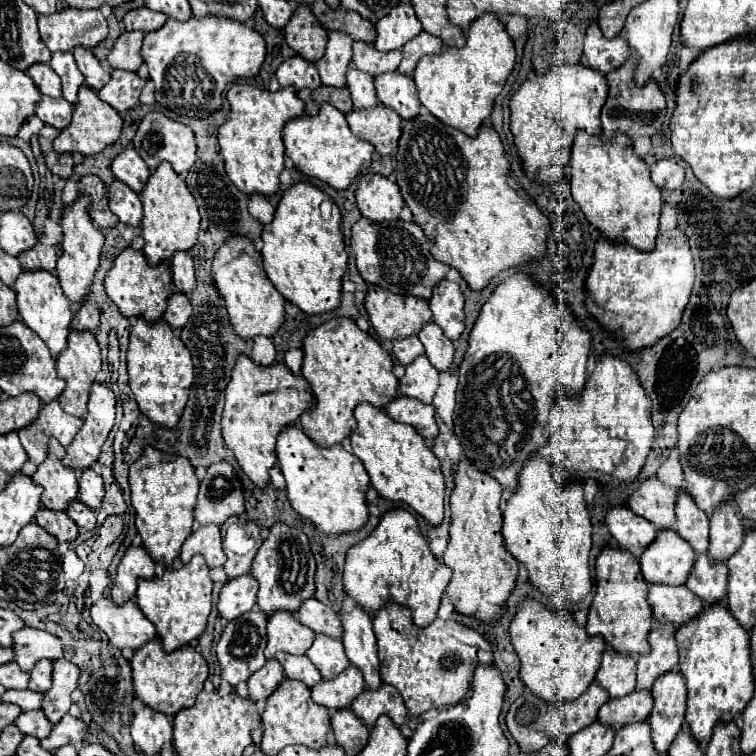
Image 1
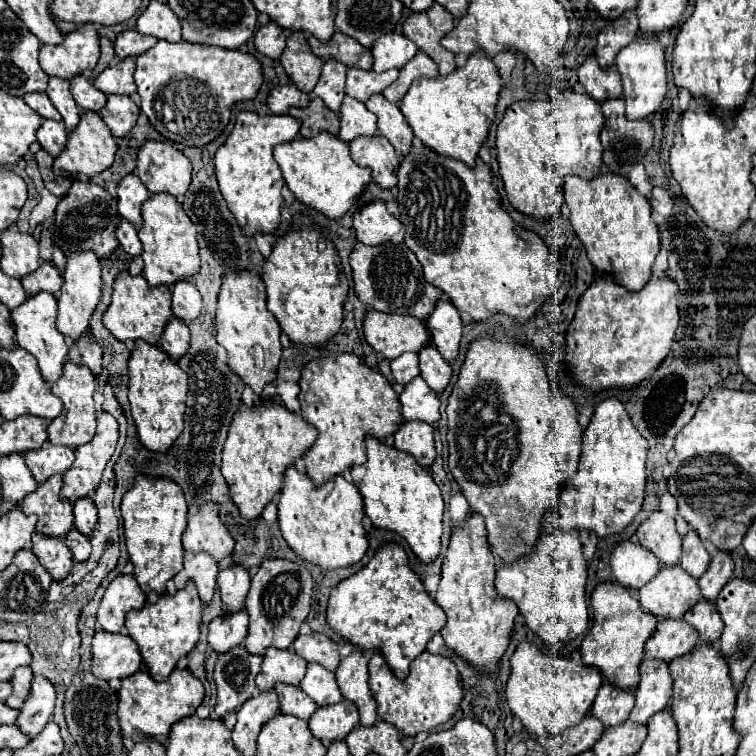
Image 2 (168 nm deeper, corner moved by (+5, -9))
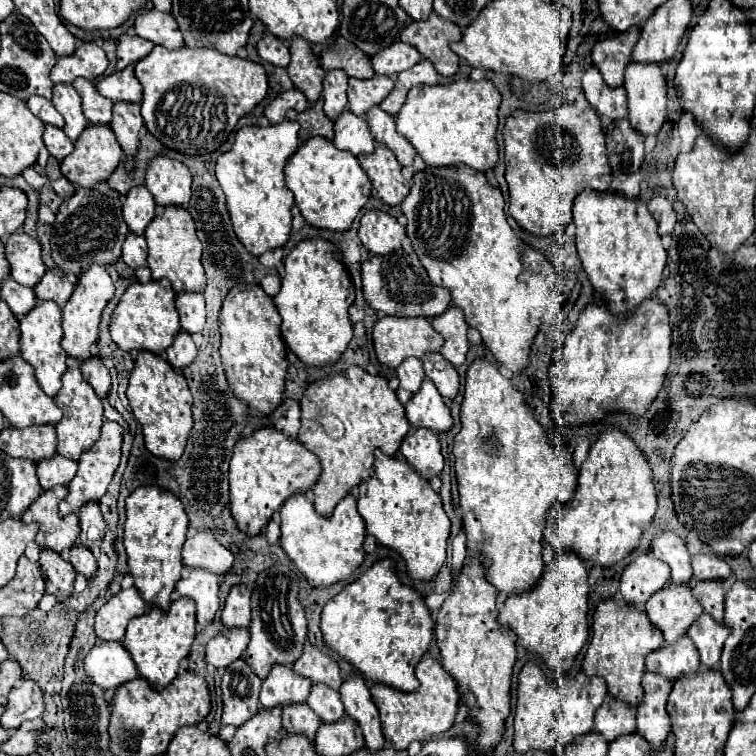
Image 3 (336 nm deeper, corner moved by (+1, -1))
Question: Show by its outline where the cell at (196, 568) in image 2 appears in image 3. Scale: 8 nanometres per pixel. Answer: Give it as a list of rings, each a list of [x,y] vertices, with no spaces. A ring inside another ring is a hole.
[[[191,568],[179,582],[177,590],[181,596],[193,598],[197,606],[197,630],[203,630],[219,608],[219,580],[217,574],[205,568]]]

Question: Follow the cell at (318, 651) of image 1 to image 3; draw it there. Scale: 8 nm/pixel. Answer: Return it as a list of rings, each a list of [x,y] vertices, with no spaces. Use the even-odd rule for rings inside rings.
[[[315,682],[311,686],[311,694],[307,698],[307,704],[317,712],[317,716],[323,720],[323,722],[333,722],[333,720],[339,720],[345,710],[343,710],[343,702],[339,698],[339,692],[321,684],[321,682]]]

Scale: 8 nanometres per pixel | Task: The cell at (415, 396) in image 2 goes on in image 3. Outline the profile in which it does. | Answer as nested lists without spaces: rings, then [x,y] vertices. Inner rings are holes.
[[[429,378],[423,380],[419,392],[415,392],[411,400],[405,404],[405,412],[407,420],[417,428],[425,426],[435,432],[445,432],[453,426],[449,408]]]

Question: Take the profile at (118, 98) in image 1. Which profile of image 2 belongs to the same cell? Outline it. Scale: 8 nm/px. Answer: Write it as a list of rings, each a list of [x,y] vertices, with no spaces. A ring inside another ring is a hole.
[[[109,96],[101,118],[115,138],[125,138],[139,118],[139,106],[129,96]]]

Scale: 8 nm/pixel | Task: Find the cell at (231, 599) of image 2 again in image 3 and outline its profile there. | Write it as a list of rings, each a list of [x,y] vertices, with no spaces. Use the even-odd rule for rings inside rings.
[[[237,584],[231,588],[231,592],[225,600],[223,612],[221,612],[221,620],[227,628],[249,626],[249,620],[251,620],[249,598],[251,598],[251,590],[245,584]]]

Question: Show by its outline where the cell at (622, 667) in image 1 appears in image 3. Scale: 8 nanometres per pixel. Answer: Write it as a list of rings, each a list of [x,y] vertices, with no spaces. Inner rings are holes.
[[[607,694],[605,702],[601,704],[601,708],[595,714],[595,730],[599,734],[603,734],[607,742],[611,742],[613,738],[617,738],[621,734],[635,732],[633,708],[627,702],[617,700]]]

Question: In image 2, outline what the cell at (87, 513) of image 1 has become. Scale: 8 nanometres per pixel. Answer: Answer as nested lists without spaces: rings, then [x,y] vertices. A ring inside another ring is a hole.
[[[75,528],[65,536],[65,544],[71,550],[71,556],[75,562],[85,562],[91,556],[91,544],[89,538],[79,534]]]

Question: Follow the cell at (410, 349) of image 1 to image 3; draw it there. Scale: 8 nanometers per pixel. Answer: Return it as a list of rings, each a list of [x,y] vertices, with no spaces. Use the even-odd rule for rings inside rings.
[[[405,358],[401,362],[401,366],[397,368],[397,376],[401,380],[401,388],[405,388],[409,392],[417,392],[425,378],[423,362],[419,358]]]

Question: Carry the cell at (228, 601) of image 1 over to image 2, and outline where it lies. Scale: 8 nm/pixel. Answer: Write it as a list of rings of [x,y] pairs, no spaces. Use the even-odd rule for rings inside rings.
[[[247,612],[225,614],[209,624],[209,646],[215,654],[225,654],[233,646],[241,646],[247,634]]]

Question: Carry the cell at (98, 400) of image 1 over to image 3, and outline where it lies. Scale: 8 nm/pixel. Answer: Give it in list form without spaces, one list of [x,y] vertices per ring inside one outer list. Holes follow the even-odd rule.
[[[109,420],[103,422],[97,442],[89,450],[85,450],[79,458],[79,470],[77,470],[75,478],[69,482],[69,494],[63,500],[63,504],[59,506],[63,516],[69,512],[77,512],[81,508],[81,504],[85,504],[89,500],[99,500],[107,492],[107,486],[115,474],[115,468],[119,466],[121,436],[123,436],[123,428],[117,422],[109,422]]]

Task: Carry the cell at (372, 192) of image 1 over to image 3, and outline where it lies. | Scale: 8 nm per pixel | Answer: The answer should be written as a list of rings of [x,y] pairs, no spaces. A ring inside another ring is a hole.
[[[365,210],[359,220],[359,238],[371,254],[387,254],[401,246],[405,228],[385,210]]]

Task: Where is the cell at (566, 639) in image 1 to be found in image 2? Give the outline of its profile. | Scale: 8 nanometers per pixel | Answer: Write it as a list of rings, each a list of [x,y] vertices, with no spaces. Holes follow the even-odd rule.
[[[523,642],[511,658],[511,676],[505,694],[509,708],[523,730],[533,734],[533,738],[549,738],[577,726],[581,718],[589,714],[601,684],[603,676],[595,668],[577,664],[570,657],[551,656],[537,646]]]

